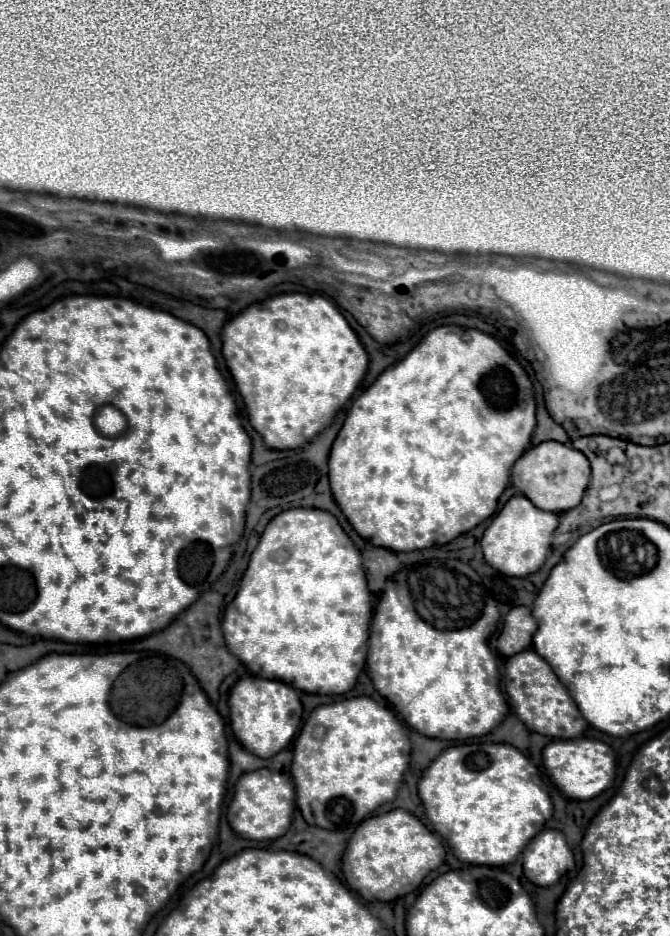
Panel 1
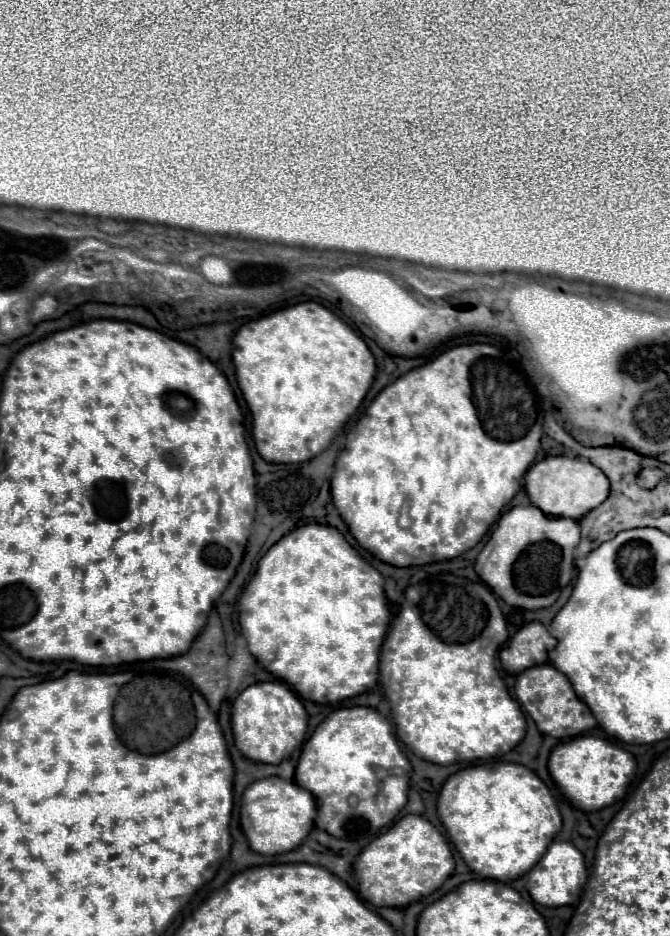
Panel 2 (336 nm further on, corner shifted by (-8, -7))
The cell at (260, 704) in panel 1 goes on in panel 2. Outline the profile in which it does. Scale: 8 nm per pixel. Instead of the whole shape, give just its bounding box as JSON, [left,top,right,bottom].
[232,682,308,764]

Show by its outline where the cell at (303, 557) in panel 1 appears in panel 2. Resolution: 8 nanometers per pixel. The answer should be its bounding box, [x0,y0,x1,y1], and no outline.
[240,524,391,704]

